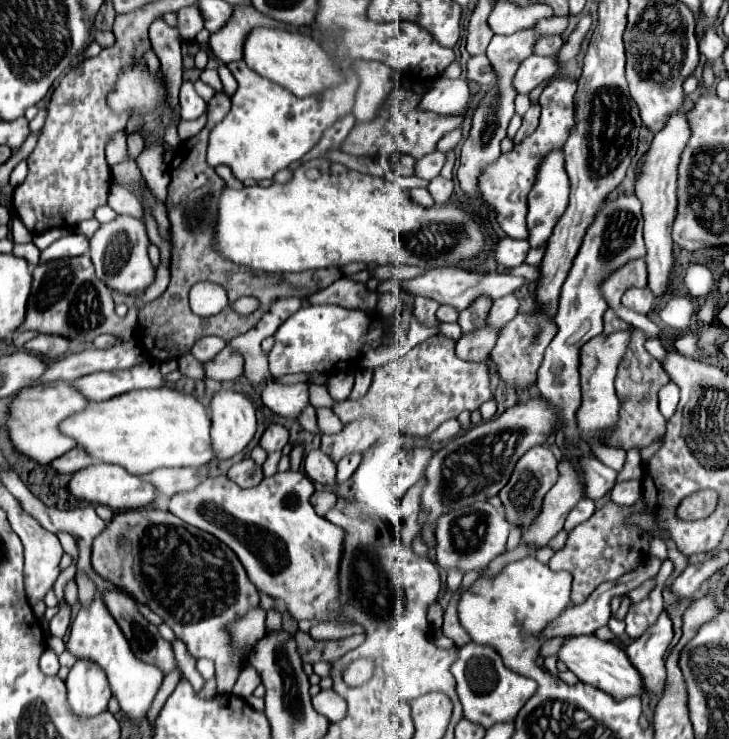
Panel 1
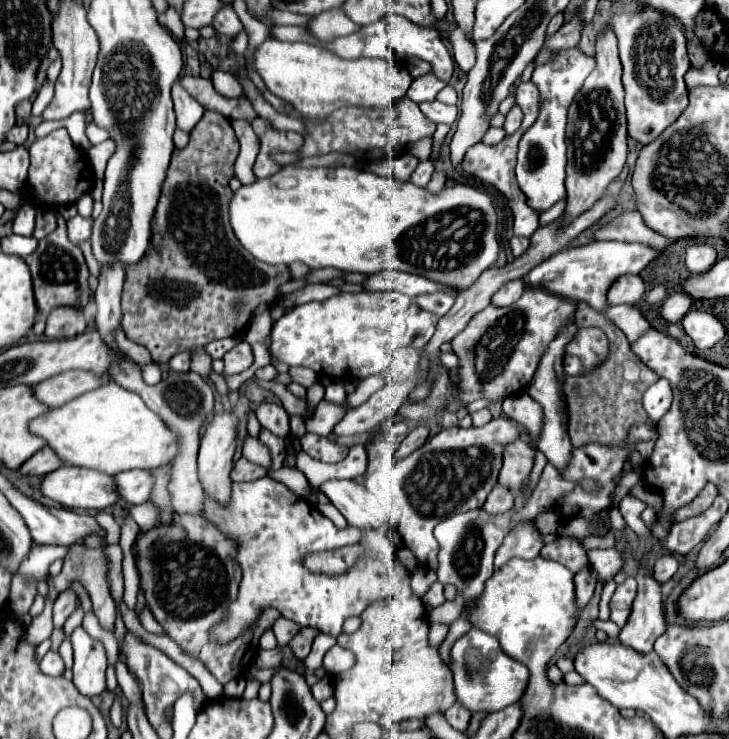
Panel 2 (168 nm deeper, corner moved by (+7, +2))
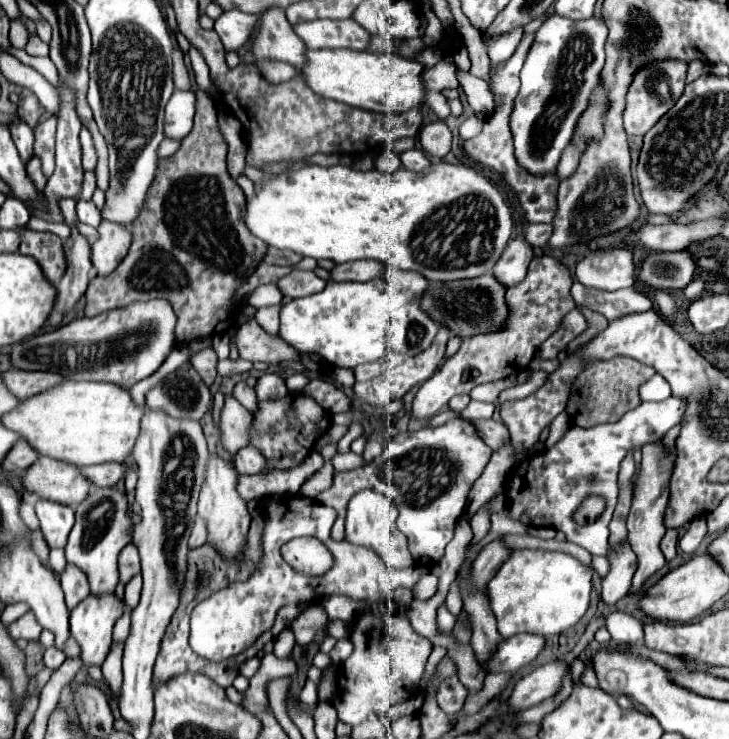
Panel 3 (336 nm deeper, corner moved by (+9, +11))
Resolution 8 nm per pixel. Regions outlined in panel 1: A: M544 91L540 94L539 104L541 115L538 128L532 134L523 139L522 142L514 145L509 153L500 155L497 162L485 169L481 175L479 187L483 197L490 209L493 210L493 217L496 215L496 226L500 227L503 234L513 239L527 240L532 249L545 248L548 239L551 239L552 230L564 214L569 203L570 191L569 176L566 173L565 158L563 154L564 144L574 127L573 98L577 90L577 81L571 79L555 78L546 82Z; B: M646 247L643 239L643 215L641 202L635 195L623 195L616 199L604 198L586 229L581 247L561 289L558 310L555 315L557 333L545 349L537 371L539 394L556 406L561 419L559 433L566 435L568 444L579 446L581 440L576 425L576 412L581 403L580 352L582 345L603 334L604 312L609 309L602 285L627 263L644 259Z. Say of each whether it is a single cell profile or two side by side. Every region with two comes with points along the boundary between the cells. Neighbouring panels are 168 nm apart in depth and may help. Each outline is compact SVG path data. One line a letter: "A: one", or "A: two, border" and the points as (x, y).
A: two, border (562, 150), (549, 153), (537, 170), (536, 181), (527, 199), (527, 239)
B: one

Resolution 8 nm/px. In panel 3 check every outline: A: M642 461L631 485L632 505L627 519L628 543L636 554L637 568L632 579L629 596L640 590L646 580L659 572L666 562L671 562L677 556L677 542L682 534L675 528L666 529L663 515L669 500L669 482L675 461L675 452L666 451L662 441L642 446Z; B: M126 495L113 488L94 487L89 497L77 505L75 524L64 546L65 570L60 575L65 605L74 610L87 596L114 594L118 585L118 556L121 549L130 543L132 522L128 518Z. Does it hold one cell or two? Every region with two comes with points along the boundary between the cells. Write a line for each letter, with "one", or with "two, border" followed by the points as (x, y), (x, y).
A: two, border (666, 529), (659, 543), (660, 552), (666, 561)
B: two, border (67, 564), (73, 563), (86, 576), (90, 594)

